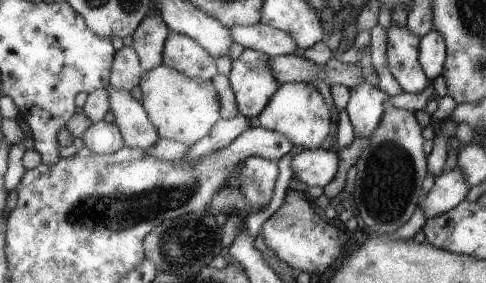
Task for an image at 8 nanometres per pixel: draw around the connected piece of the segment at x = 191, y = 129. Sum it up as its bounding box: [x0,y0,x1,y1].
[139,64,221,146]

